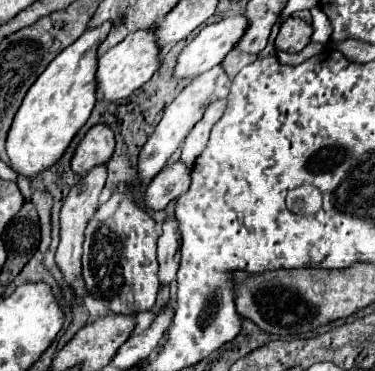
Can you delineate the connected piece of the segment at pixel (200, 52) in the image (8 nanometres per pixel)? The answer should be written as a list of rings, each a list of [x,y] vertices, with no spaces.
[[[232,16],[204,26],[198,36],[180,52],[174,68],[174,78],[192,80],[220,64],[242,38],[246,24],[248,20],[244,16]]]

